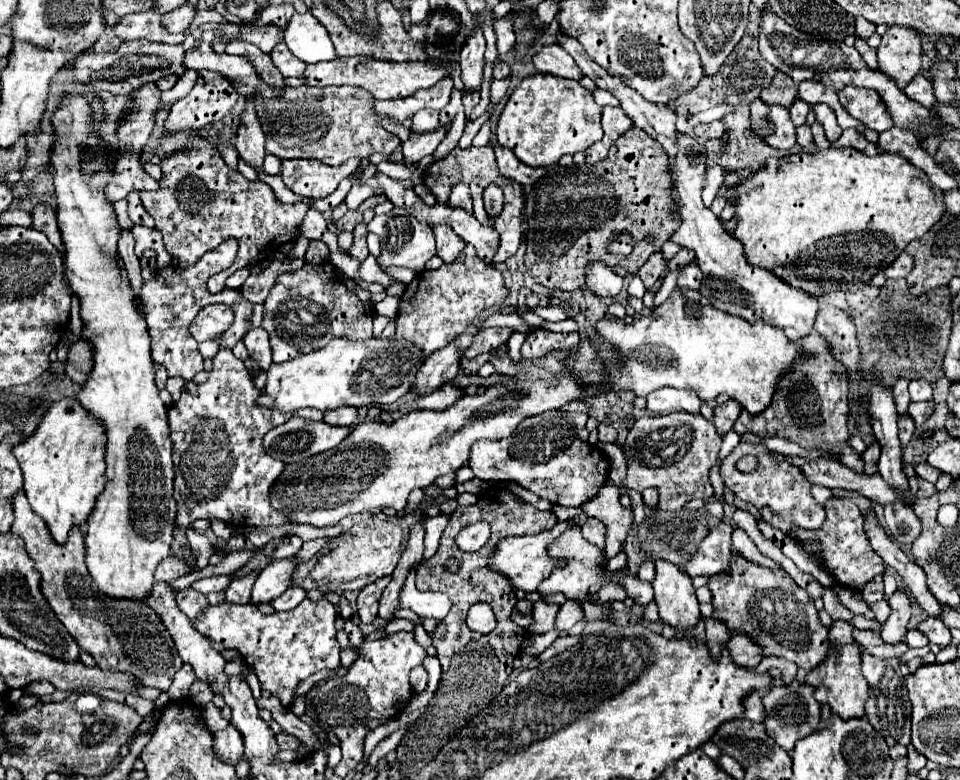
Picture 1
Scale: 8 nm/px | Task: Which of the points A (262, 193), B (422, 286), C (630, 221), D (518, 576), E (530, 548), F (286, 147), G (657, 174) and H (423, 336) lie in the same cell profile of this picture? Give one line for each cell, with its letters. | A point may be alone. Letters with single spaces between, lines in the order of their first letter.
A
B H
C G
D E
F

